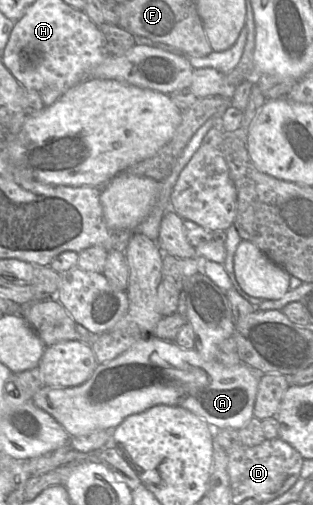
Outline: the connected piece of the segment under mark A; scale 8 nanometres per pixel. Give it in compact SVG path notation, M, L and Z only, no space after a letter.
M142 336L115 359L98 363L90 378L82 385L72 388L44 385L33 396L33 402L50 414L71 437L99 430L114 430L127 417L157 405L184 408L204 420L214 430L225 428L239 430L253 417L260 376L258 370L244 363L227 367L218 360L204 360L195 349L184 349L175 342L154 336Z

